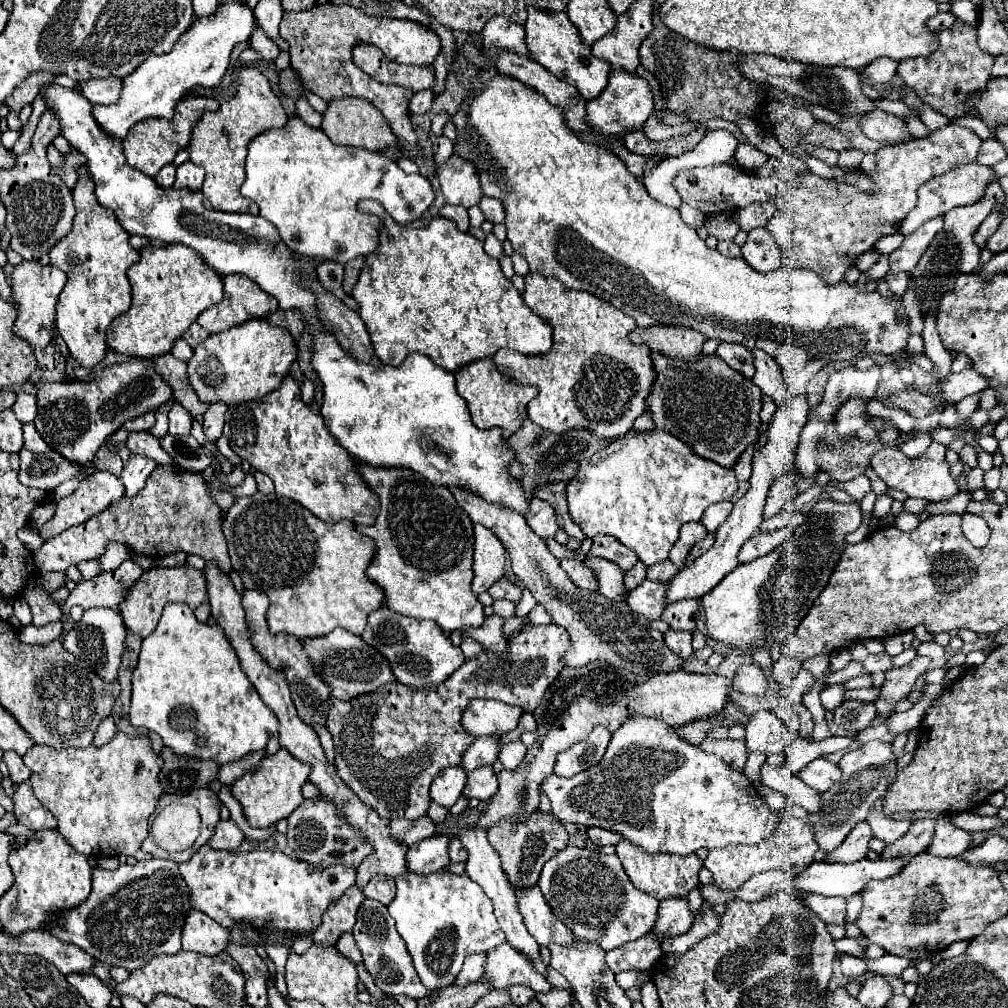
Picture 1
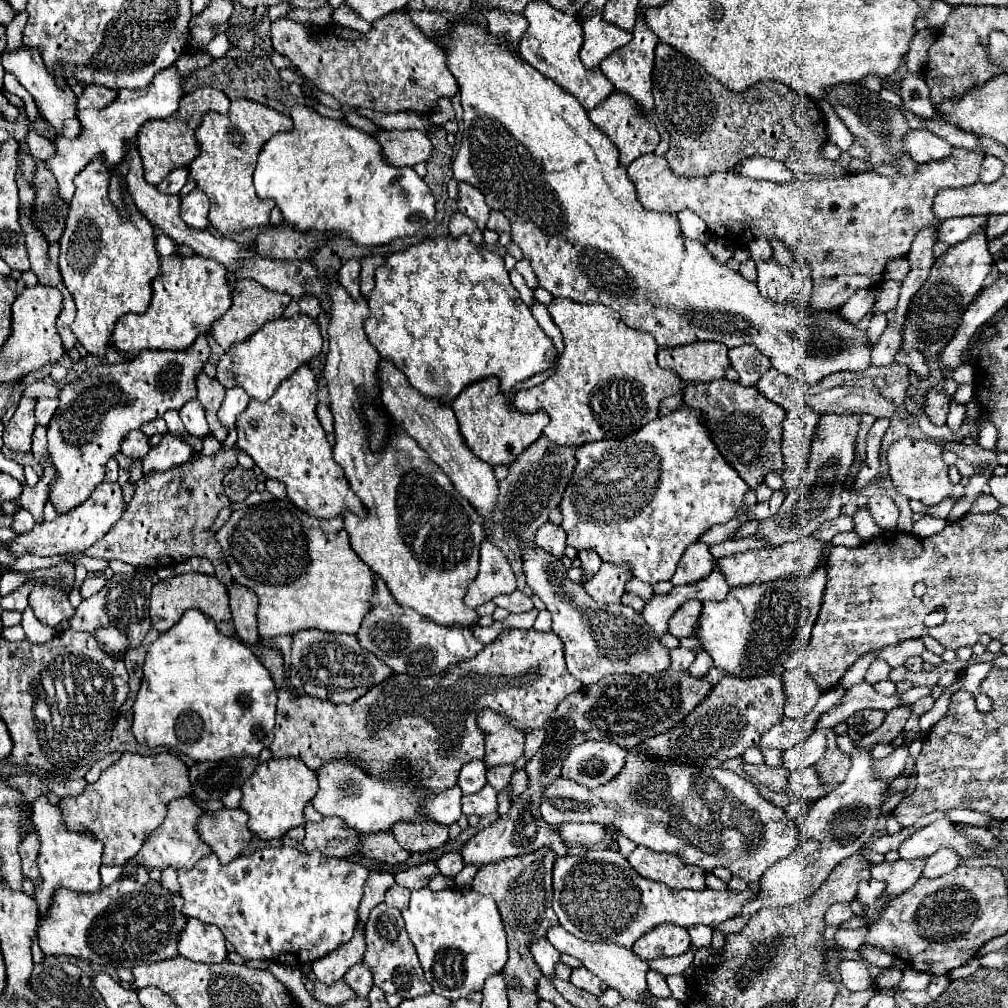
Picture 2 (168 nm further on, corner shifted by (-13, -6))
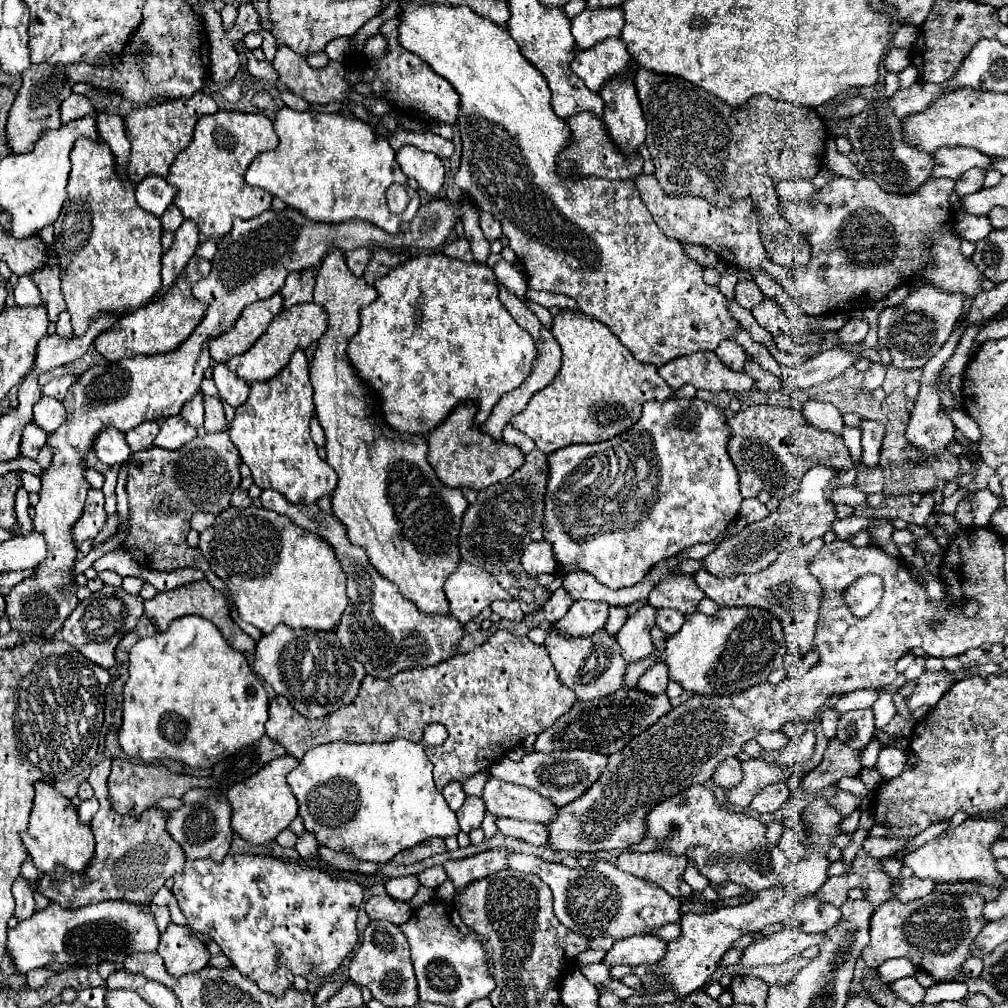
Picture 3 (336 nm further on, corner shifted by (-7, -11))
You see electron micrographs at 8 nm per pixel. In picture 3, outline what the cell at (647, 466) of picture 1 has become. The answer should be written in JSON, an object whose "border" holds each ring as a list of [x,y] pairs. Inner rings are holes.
{"border":[[[668,399],[664,403],[658,403],[658,401],[644,403],[640,421],[630,431],[626,431],[622,435],[616,435],[610,441],[592,443],[592,445],[568,445],[568,447],[562,447],[562,449],[550,453],[548,455],[548,459],[550,459],[548,461],[550,481],[548,481],[548,491],[546,491],[546,507],[544,507],[542,527],[544,527],[544,539],[548,543],[552,543],[552,547],[554,547],[556,561],[562,563],[562,565],[574,563],[574,565],[586,569],[588,573],[592,573],[606,587],[622,589],[622,587],[632,587],[634,583],[642,581],[642,577],[646,577],[646,573],[658,561],[668,559],[668,557],[680,553],[682,549],[688,549],[690,545],[710,543],[710,541],[718,539],[722,535],[722,531],[726,529],[726,525],[738,515],[740,503],[742,503],[742,495],[738,491],[736,467],[728,459],[728,451],[726,451],[728,437],[730,437],[730,433],[728,433],[728,427],[726,427],[726,419],[724,419],[724,413],[718,407],[702,403],[700,399]]]}

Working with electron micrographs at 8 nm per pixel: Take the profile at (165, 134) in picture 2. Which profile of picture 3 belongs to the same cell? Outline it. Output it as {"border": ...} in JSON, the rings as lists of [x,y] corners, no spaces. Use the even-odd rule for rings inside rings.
{"border":[[[198,91],[188,99],[170,99],[154,107],[140,107],[132,111],[124,119],[126,135],[128,135],[128,141],[132,143],[132,161],[128,165],[128,179],[132,179],[134,183],[140,183],[148,175],[166,177],[170,173],[170,165],[174,163],[176,155],[188,147],[196,121],[202,115],[210,115],[216,111],[218,111],[216,101],[204,91]]]}

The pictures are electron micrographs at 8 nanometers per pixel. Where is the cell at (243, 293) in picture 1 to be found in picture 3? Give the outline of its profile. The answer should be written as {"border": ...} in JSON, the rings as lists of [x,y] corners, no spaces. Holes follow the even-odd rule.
{"border":[[[276,293],[270,299],[262,299],[256,301],[252,305],[248,305],[236,325],[222,333],[220,337],[214,337],[210,341],[210,355],[212,359],[224,363],[234,355],[240,355],[244,351],[248,351],[254,341],[268,329],[270,321],[282,311],[282,295]]]}

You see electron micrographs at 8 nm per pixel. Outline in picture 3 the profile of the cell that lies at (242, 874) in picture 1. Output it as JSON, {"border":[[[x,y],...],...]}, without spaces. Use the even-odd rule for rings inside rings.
{"border":[[[226,855],[222,863],[214,863],[212,859],[186,861],[184,871],[174,875],[172,893],[188,925],[198,933],[210,935],[232,965],[242,975],[256,981],[264,991],[282,993],[292,985],[296,975],[306,977],[306,981],[314,985],[330,981],[334,971],[358,943],[356,915],[364,901],[362,885],[334,879],[298,861],[282,861],[270,855]]]}

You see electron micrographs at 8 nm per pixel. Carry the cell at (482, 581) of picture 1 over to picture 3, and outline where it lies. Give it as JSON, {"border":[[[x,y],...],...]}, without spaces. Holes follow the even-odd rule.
{"border":[[[462,561],[460,567],[448,577],[448,581],[444,583],[444,593],[450,601],[452,617],[456,617],[460,623],[474,619],[496,599],[512,599],[492,573],[466,561]]]}

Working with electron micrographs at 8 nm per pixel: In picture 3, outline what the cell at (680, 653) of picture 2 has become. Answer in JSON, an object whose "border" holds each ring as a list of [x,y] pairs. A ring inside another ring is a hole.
{"border":[[[658,661],[654,667],[650,667],[638,681],[638,687],[652,695],[664,693],[666,685],[668,685],[668,665],[664,661]]]}

